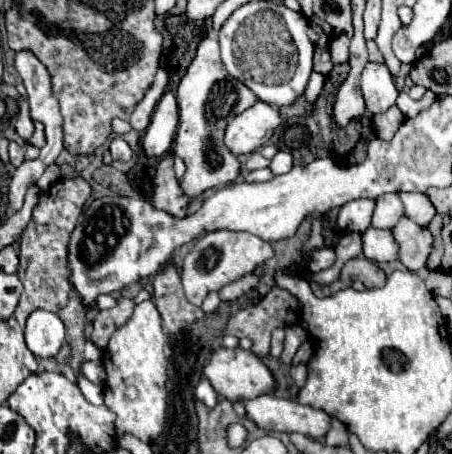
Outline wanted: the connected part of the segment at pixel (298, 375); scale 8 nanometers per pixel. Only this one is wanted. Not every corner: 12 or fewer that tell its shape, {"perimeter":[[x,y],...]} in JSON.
{"perimeter":[[296,364],[290,370],[298,388],[306,384],[306,364]]}

